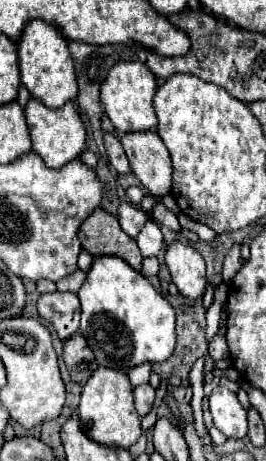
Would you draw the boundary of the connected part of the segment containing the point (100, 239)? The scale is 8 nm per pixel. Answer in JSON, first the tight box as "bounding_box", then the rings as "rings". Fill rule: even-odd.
{"bounding_box":[79,208,143,272],"rings":[[[103,208],[93,212],[79,230],[79,240],[83,250],[91,256],[117,256],[125,260],[131,268],[141,272],[143,256],[139,252],[137,242],[127,236],[117,218]]]}

